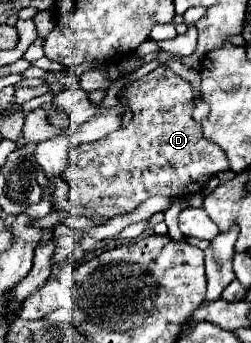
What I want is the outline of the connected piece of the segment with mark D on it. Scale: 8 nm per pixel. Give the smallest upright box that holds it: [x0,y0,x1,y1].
[65,66,229,220]

